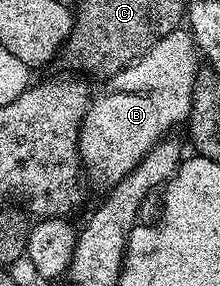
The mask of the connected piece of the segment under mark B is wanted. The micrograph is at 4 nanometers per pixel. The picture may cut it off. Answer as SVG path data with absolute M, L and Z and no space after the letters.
M181 27L154 43L149 50L138 58L133 65L126 66L118 75L107 78L103 82L104 90L93 96L91 105L80 125L80 163L87 176L100 185L111 187L117 185L156 144L173 132L175 125L183 126L192 110L192 96L198 76L198 50L196 41L187 28Z

